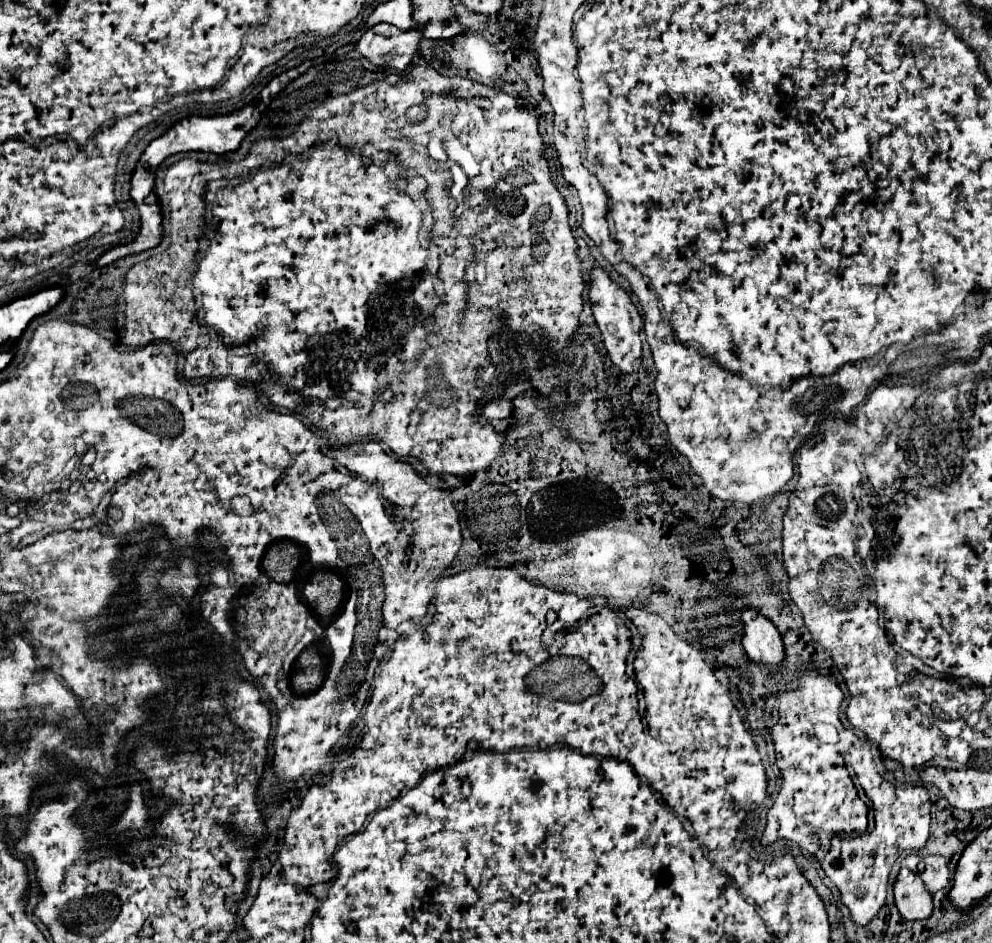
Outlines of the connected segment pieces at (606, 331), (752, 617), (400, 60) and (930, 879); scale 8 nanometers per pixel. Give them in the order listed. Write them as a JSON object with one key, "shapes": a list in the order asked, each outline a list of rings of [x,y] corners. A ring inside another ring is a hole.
{"shapes":[[[[594,264],[594,268],[590,270],[590,302],[592,302],[592,312],[596,318],[596,324],[604,338],[604,346],[606,346],[614,366],[618,366],[624,374],[634,372],[638,366],[638,358],[642,354],[642,342],[640,342],[642,318],[640,318],[634,302],[630,300],[630,294],[616,282],[612,282],[608,272],[598,264]]],[[[754,608],[742,610],[742,624],[742,646],[750,660],[778,668],[778,664],[784,660],[784,646],[776,626]]],[[[392,24],[372,26],[358,42],[358,52],[376,66],[406,70],[420,52],[420,32],[402,32]]],[[[910,854],[902,860],[902,866],[908,866],[912,872],[918,872],[930,892],[938,892],[938,890],[946,888],[950,882],[950,870],[942,856]]]]}

